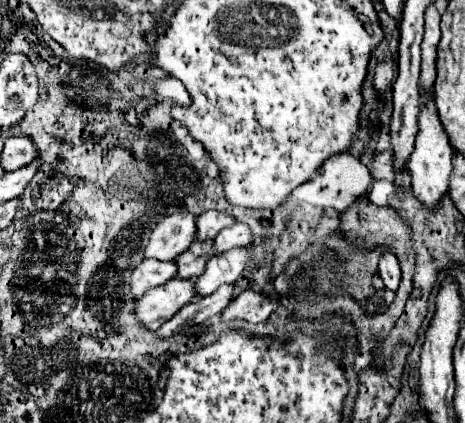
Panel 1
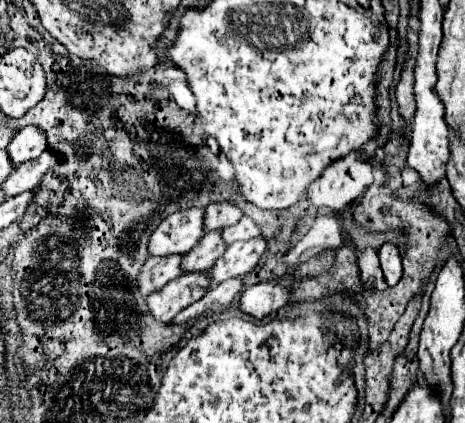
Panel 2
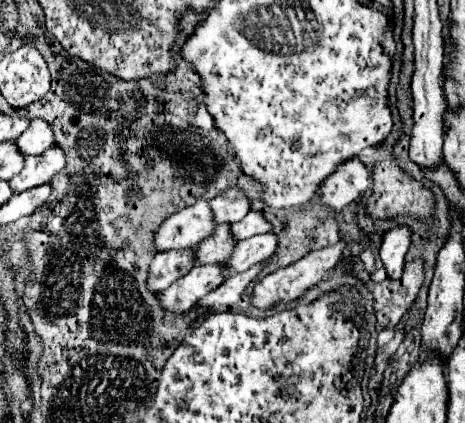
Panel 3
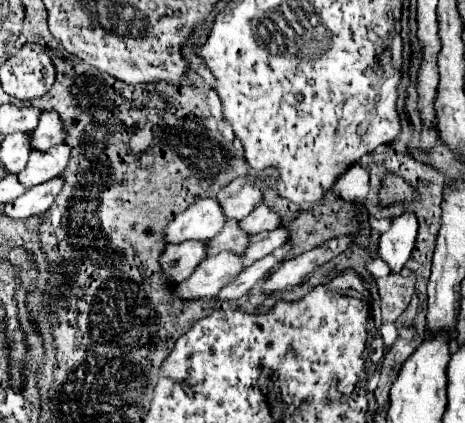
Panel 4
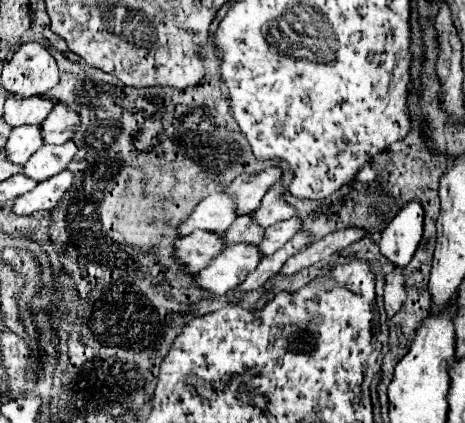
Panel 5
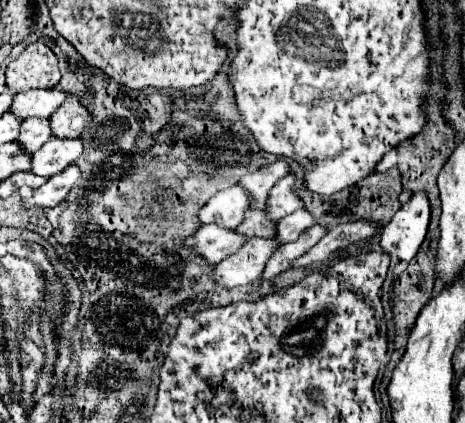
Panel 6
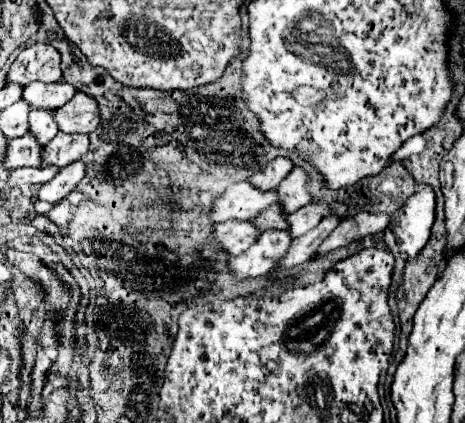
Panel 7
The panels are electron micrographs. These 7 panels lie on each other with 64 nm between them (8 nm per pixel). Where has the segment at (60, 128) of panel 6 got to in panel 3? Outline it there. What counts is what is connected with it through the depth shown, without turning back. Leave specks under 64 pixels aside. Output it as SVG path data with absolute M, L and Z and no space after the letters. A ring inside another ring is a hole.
M32 120L32 124L16 138L16 148L20 148L24 156L40 156L50 146L54 146L54 132L44 120Z

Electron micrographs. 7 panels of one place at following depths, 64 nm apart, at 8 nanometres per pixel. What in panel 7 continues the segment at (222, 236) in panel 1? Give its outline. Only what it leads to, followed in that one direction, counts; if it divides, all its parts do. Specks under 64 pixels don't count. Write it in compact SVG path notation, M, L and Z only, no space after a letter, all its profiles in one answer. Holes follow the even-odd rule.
M292 168L292 172L276 188L278 202L286 214L292 214L294 210L298 210L310 202L306 182L308 182L306 174L300 168Z

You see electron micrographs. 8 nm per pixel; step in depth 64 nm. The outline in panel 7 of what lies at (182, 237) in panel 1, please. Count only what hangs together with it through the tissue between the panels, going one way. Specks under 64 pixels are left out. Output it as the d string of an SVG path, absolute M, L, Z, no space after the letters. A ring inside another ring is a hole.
M238 182L226 188L226 192L214 200L208 216L212 222L228 220L252 220L270 204L276 204L276 192L260 192L248 182Z

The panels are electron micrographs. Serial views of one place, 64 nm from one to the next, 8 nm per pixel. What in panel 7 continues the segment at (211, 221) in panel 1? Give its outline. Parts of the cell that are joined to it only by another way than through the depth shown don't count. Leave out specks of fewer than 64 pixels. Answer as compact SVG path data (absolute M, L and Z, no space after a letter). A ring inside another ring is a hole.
M274 158L262 170L258 170L254 176L250 176L248 182L252 182L254 188L260 188L260 192L268 192L268 190L274 190L280 184L280 180L284 180L284 176L288 176L288 172L292 168L294 168L294 164L288 158Z

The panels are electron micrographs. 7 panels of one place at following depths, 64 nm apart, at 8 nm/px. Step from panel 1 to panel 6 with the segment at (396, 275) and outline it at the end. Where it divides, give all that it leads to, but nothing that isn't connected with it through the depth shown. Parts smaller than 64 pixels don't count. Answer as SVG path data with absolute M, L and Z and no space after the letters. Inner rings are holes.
M416 192L384 226L380 236L382 250L388 252L390 256L396 256L402 262L410 262L426 238L428 222L430 222L428 198L424 192Z

